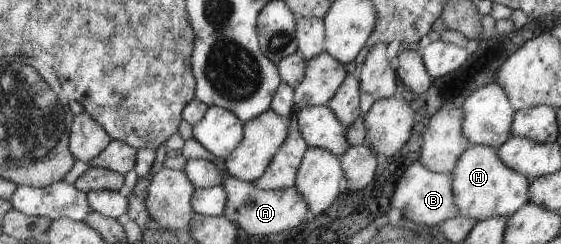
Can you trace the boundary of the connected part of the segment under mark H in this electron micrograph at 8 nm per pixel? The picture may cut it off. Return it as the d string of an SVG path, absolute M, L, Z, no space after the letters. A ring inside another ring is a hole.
M470 145L461 154L456 168L451 172L454 196L460 212L458 215L485 221L492 217L510 217L529 201L532 181L528 176L501 161L498 150L484 145Z

